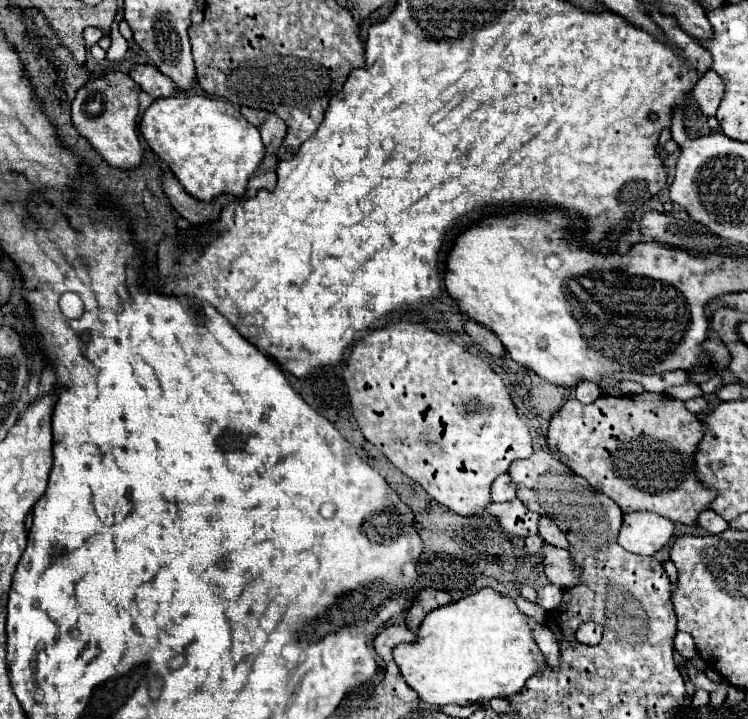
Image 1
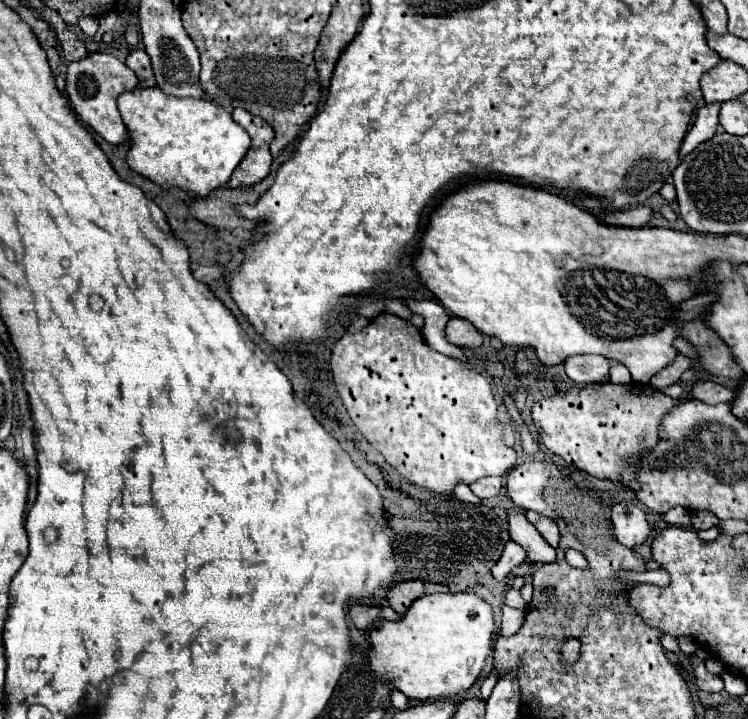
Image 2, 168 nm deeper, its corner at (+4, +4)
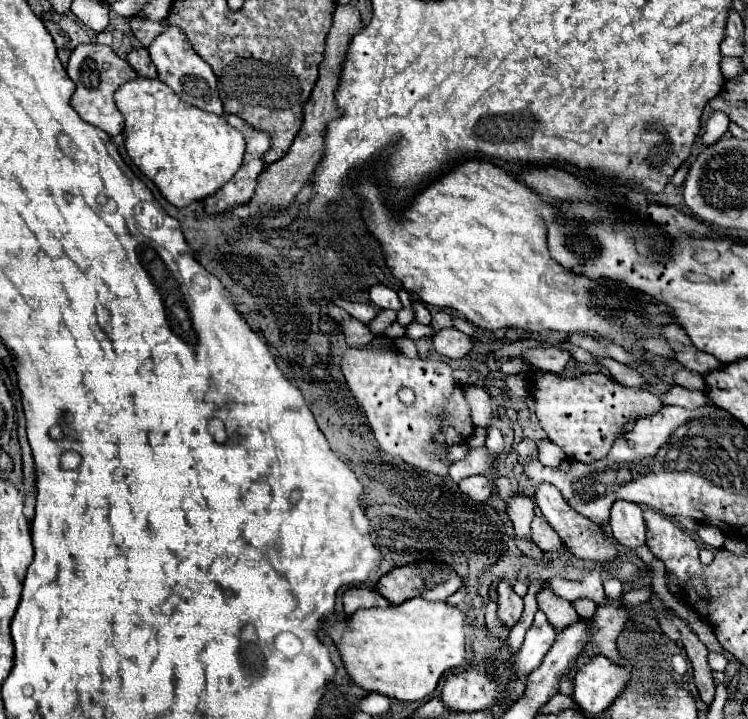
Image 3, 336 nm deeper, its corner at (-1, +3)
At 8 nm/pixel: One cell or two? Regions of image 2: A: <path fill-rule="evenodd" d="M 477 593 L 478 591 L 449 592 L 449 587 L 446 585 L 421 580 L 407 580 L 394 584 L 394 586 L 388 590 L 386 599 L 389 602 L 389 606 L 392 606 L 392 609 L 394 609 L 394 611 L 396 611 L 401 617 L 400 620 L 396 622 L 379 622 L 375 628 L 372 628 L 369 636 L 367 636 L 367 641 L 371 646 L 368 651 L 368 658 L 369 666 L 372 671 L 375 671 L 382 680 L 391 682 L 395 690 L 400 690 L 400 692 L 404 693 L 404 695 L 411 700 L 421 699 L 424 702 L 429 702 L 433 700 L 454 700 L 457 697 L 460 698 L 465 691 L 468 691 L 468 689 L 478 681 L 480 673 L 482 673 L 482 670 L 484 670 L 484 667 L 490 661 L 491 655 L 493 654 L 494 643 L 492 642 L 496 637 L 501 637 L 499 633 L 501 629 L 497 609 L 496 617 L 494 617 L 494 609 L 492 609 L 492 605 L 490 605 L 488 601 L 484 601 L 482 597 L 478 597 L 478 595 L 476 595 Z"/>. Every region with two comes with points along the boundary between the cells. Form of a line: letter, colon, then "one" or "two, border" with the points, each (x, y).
A: two, border (448, 592), (441, 591), (420, 596), (401, 616)

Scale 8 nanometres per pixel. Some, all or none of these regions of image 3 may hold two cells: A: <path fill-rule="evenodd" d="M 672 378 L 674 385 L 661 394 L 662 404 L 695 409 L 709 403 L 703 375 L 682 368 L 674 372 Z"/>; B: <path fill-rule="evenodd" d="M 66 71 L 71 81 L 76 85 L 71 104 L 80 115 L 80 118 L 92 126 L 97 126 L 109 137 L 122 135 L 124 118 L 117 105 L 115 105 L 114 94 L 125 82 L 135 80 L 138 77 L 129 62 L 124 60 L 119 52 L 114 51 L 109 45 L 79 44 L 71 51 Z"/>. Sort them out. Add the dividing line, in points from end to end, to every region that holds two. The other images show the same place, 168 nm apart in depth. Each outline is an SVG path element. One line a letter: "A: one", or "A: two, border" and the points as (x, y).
A: two, border (674, 385), (678, 384), (687, 389), (704, 391)
B: one

